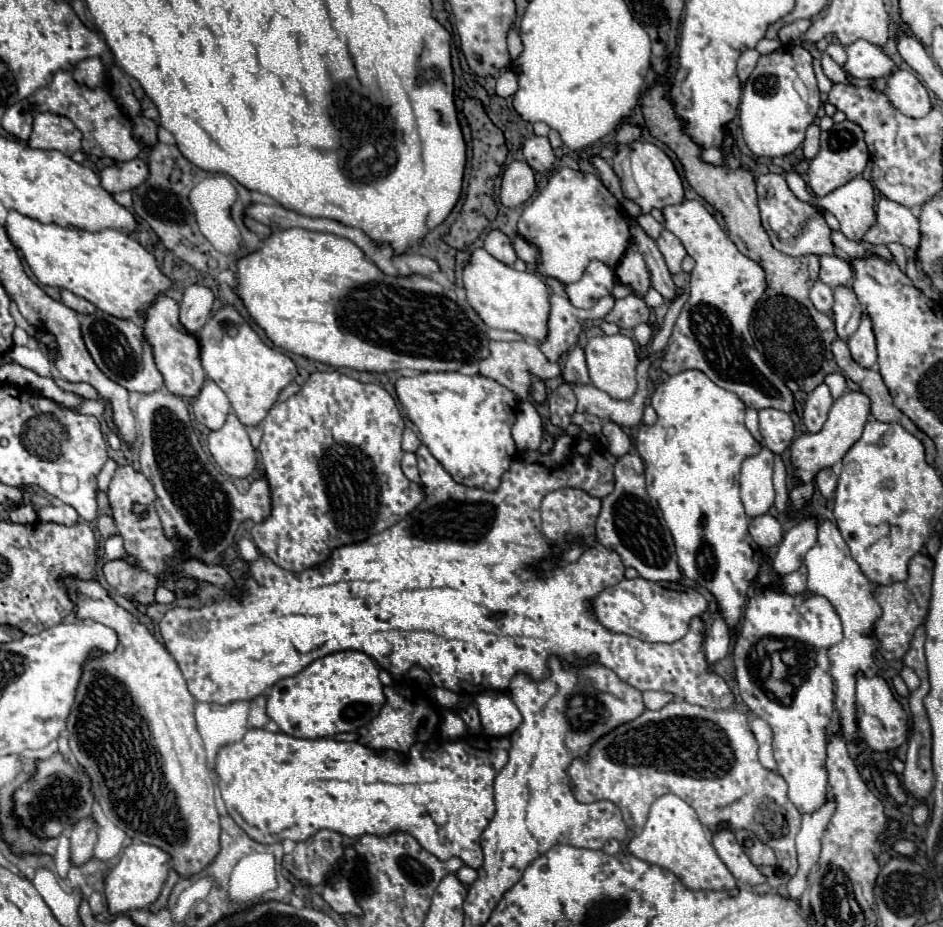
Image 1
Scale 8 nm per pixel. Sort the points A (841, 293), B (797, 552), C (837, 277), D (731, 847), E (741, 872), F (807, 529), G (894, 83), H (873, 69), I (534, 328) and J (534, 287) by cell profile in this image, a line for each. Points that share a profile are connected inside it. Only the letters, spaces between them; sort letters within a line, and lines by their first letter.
A
B F
C
D E
G
H
I J

